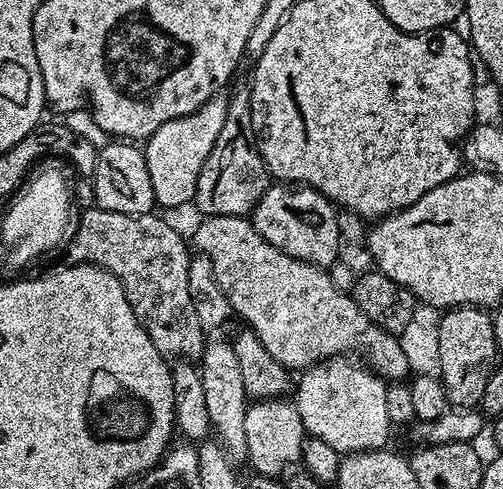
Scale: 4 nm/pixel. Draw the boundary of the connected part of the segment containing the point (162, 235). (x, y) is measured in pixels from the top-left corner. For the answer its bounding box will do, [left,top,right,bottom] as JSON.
[67,208,207,361]

